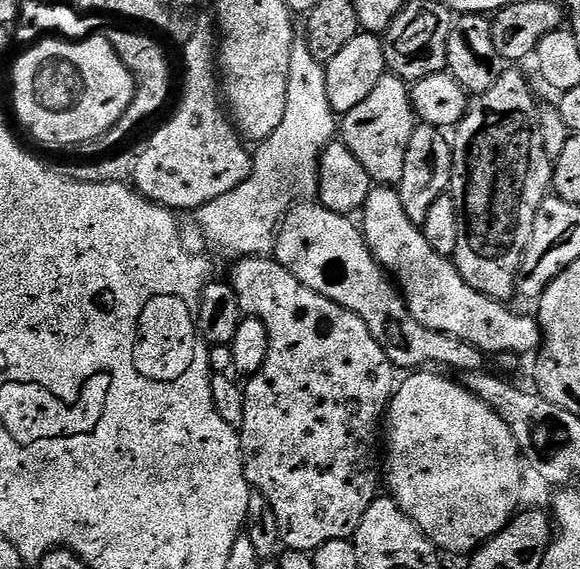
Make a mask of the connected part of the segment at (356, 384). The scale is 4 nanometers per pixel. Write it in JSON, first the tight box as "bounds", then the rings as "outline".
{"bounds":[230,256,398,552],"outline":[[[244,256],[232,270],[230,284],[236,289],[236,295],[245,315],[262,320],[266,324],[266,332],[270,336],[270,348],[266,356],[266,364],[253,378],[247,379],[244,386],[246,400],[246,417],[238,428],[240,447],[244,457],[244,475],[248,477],[248,485],[253,491],[262,493],[270,500],[270,508],[274,508],[274,516],[278,516],[281,543],[290,550],[307,550],[309,552],[322,548],[322,544],[330,544],[330,540],[351,539],[356,533],[362,516],[366,516],[366,508],[378,496],[382,486],[382,454],[376,451],[376,437],[382,434],[382,419],[388,409],[392,395],[398,385],[398,371],[386,356],[384,349],[374,340],[370,328],[354,312],[342,308],[334,300],[306,288],[294,275],[272,256]]]}

